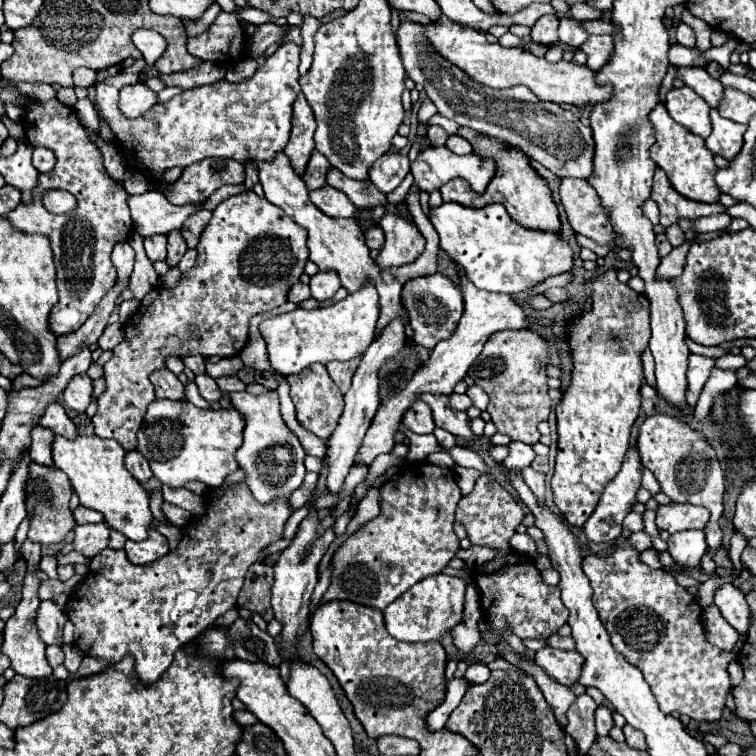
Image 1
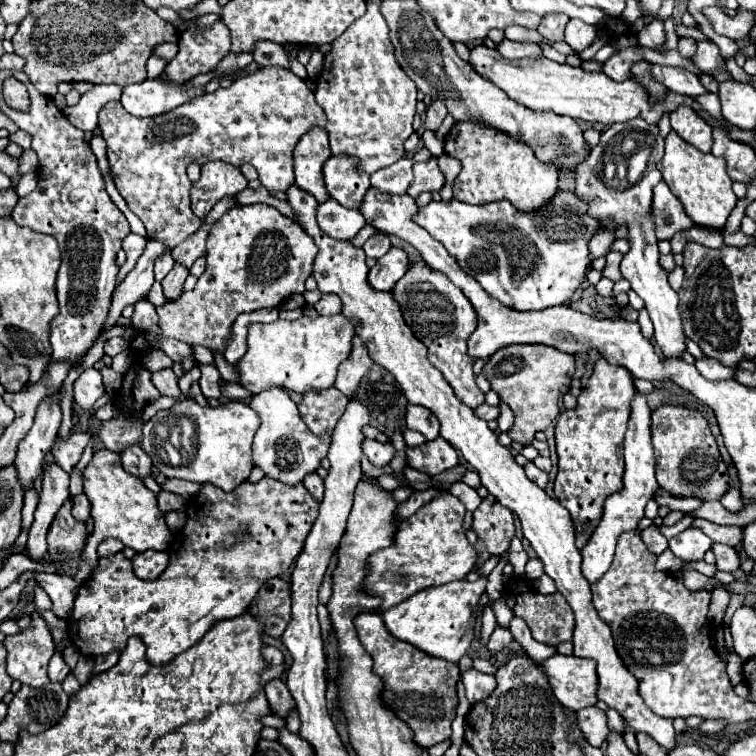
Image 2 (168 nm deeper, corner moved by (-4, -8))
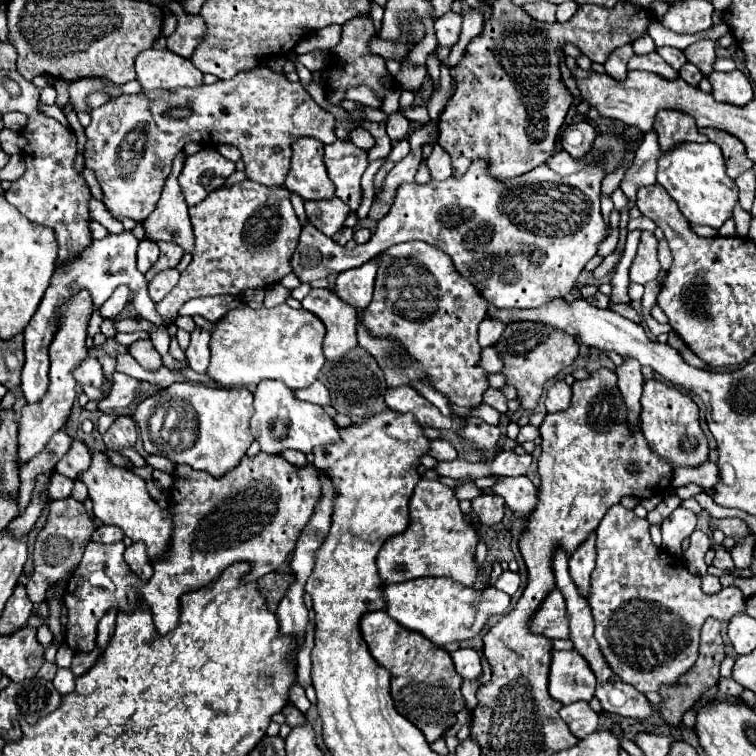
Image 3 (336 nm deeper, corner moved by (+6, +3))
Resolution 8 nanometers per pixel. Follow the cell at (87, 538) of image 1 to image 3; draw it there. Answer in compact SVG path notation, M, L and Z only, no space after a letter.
M99 526L93 532L91 540L93 542L119 542L119 540L123 540L123 532L117 526Z

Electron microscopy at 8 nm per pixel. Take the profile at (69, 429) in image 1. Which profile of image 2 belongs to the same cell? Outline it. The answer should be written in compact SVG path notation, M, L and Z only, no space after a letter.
M71 433L71 437L67 441L55 441L55 445L51 449L55 455L55 463L63 471L71 473L71 469L79 463L89 439L91 439L91 435L87 435L87 433Z

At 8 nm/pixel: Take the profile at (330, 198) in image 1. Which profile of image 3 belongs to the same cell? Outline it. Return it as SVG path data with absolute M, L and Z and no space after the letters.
M333 196L331 200L307 200L305 212L309 222L319 232L323 232L325 236L333 236L343 228L343 222L349 216L351 208Z

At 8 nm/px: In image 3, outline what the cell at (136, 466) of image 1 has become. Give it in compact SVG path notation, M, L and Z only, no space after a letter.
M119 416L117 422L103 434L107 450L121 452L125 448L133 448L137 442L137 426L129 416Z

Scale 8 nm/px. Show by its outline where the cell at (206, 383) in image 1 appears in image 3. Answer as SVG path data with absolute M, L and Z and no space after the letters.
M195 328L195 332L191 332L191 344L185 350L189 366L199 374L205 374L209 366L209 340L211 334L207 330Z

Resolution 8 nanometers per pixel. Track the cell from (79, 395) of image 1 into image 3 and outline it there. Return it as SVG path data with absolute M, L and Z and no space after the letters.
M85 358L75 370L73 370L73 378L77 380L79 386L103 386L105 376L101 370L101 364L97 362L97 358Z

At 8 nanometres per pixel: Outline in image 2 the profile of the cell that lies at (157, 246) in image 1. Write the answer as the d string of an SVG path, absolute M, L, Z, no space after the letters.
M165 253L163 257L159 257L155 261L155 281L163 281L163 277L171 271L173 265L175 265L175 261L173 261L171 253Z

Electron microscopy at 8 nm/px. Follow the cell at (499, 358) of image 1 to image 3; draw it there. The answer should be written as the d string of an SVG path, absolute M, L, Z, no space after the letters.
M511 324L497 340L495 350L503 360L501 376L505 376L507 386L517 390L515 400L519 400L523 410L535 412L545 384L555 378L561 368L573 364L579 352L579 344L573 340L573 336L561 336L559 332L553 332L553 328L545 328L545 324Z

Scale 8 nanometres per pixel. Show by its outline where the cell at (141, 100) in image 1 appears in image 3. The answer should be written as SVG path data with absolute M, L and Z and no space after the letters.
M145 50L135 58L135 72L141 90L175 90L181 86L201 86L203 72L169 50Z

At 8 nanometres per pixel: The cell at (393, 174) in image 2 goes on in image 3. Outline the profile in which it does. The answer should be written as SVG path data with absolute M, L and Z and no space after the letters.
M399 140L399 142L391 148L391 152L389 152L389 156L385 158L385 162L389 162L389 164L399 164L407 154L409 154L409 142L407 142L407 140Z

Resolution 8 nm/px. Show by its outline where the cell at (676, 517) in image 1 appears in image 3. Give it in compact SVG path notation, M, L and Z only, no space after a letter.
M713 518L711 520L711 530L721 530L725 536L729 536L733 540L743 540L745 534L749 532L747 524L739 518L723 518L723 520Z

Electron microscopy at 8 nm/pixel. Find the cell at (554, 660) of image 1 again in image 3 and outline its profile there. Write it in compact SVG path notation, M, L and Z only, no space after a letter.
M551 652L549 670L549 694L561 704L573 704L577 700L591 700L595 692L595 674L585 664L585 658L575 652Z

